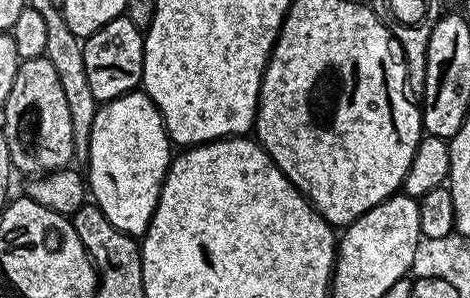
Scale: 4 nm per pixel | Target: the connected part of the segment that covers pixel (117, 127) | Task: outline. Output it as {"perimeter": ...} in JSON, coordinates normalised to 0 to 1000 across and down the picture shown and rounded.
{"perimeter":[[[300,299],[243,329],[236,342],[215,346],[206,366],[191,409],[191,480],[183,490],[183,570],[179,567],[198,688],[213,695],[221,725],[230,725],[230,738],[238,738],[255,779],[300,792],[319,758],[345,607],[351,604],[353,570],[366,540],[362,460],[353,453],[353,423],[345,413],[332,349]]]}

